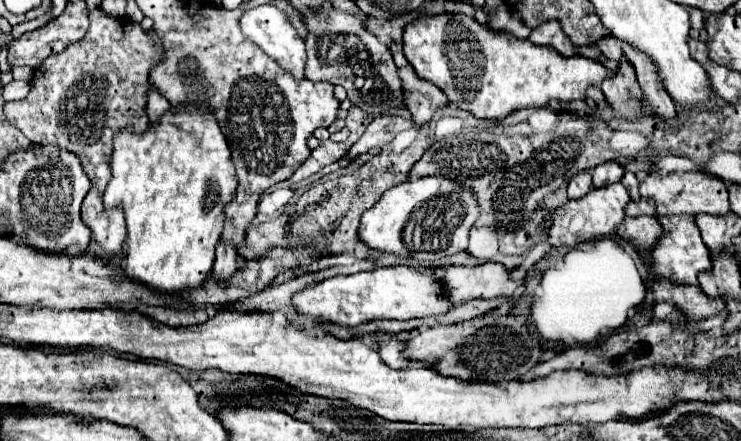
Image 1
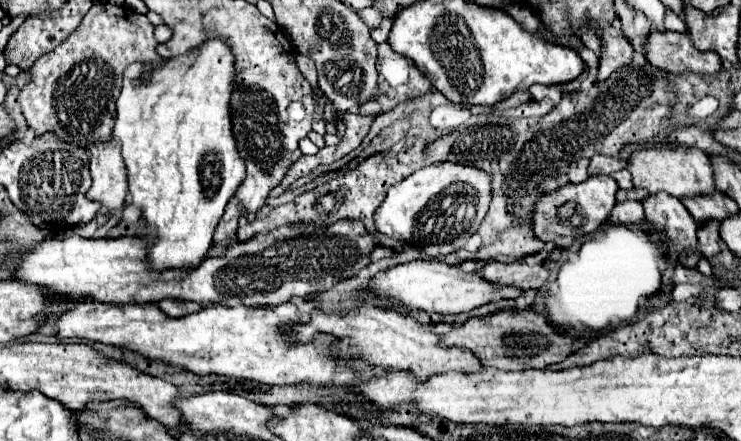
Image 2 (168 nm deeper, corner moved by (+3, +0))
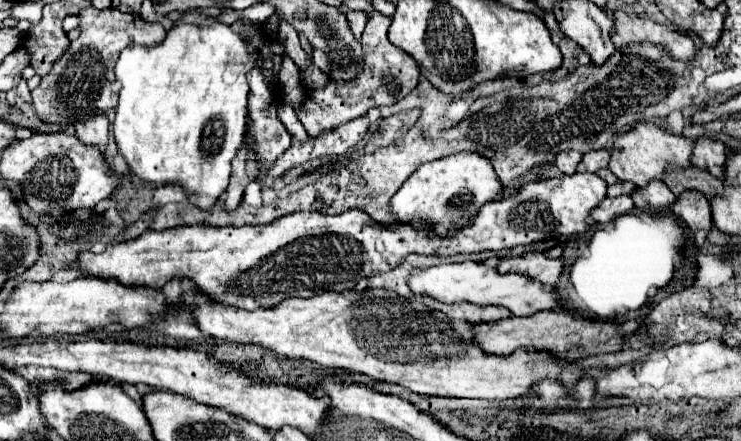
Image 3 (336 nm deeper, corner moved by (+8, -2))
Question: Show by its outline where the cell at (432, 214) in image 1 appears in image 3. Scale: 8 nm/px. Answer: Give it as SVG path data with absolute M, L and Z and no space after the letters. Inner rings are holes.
M453 154L419 166L389 200L389 212L399 224L421 230L435 228L435 234L451 236L469 226L477 216L477 210L493 200L499 190L501 184L487 158L481 158L479 154Z

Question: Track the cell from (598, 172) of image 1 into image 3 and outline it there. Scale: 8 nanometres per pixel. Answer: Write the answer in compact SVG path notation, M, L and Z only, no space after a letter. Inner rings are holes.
M595 150L593 154L585 154L583 160L577 166L577 172L597 172L601 168L609 166L609 152L607 150Z

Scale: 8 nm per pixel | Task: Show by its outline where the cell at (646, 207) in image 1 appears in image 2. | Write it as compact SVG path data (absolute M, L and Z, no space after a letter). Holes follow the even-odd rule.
M632 188L632 190L620 190L616 200L624 202L624 200L644 200L648 196L648 192L642 192L642 188Z

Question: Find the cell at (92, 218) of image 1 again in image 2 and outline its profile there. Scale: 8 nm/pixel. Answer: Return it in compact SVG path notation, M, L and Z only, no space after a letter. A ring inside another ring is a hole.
M110 138L106 144L90 144L88 154L90 154L90 174L94 180L94 184L88 192L88 198L102 202L102 206L110 212L124 208L126 194L128 194L128 178L126 178L126 168L124 168L122 156L118 152L118 144L114 144L114 138Z

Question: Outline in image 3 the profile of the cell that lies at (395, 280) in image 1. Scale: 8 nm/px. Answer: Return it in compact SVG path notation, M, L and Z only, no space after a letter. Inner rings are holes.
M479 262L461 264L441 264L423 270L411 270L407 276L407 286L415 296L429 296L443 304L471 302L477 306L505 306L513 316L527 316L541 310L557 310L557 296L553 290L541 288L537 280L525 278L523 274L497 274L495 268L483 266Z

